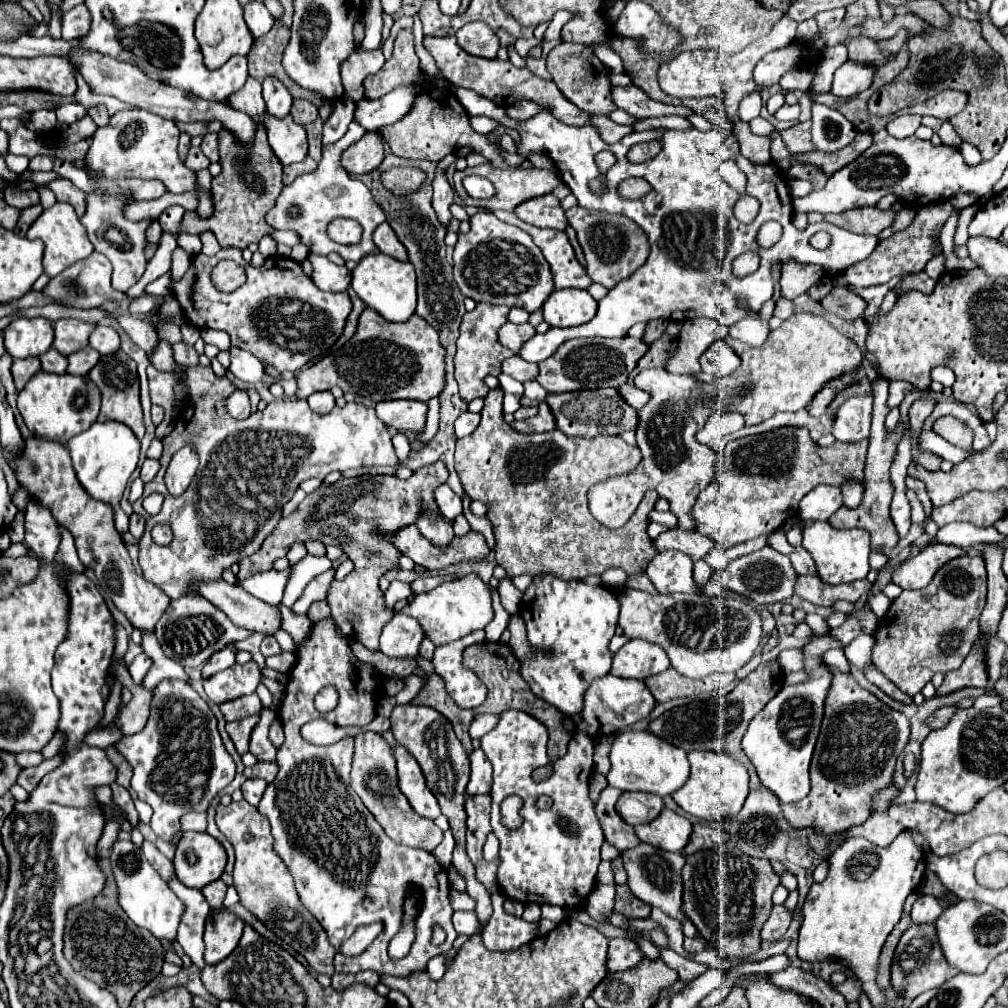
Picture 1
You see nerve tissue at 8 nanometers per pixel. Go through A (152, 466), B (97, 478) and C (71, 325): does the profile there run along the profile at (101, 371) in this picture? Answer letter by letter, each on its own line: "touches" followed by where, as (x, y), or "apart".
A: apart
B: touches (122, 423)
C: apart

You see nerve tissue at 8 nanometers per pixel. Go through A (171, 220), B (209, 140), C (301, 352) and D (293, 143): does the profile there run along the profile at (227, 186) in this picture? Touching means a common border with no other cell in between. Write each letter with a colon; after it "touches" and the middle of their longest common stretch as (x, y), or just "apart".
A: touches (181, 222)
B: touches (218, 146)
C: touches (232, 248)
D: touches (269, 145)

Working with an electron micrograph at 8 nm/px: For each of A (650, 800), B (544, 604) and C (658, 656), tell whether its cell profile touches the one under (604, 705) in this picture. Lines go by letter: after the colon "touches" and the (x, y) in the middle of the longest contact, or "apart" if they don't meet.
A: apart
B: touches (587, 689)
C: touches (625, 677)

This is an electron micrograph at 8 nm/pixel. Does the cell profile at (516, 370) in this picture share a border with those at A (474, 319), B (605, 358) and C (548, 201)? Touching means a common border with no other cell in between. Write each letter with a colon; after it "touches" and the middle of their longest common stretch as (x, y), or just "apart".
A: touches (502, 361)
B: touches (538, 371)
C: apart

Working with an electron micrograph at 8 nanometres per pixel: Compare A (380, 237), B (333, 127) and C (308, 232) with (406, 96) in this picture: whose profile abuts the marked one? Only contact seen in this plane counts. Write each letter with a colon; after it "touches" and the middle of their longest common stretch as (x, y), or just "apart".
A: apart
B: touches (353, 111)
C: touches (360, 125)

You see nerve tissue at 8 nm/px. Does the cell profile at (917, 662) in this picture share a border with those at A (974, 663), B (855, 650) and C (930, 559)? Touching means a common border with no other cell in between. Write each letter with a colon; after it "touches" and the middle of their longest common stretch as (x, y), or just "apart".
A: touches (964, 659)
B: touches (872, 647)
C: touches (934, 575)

